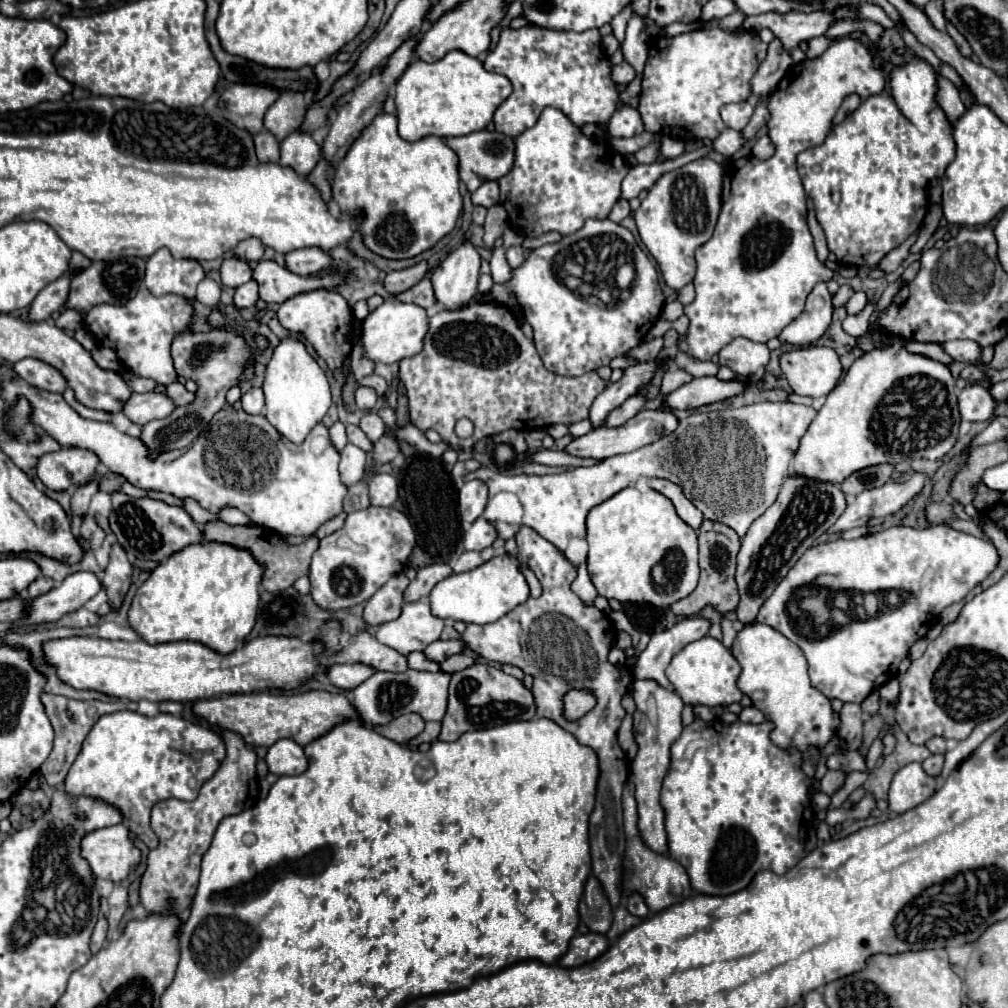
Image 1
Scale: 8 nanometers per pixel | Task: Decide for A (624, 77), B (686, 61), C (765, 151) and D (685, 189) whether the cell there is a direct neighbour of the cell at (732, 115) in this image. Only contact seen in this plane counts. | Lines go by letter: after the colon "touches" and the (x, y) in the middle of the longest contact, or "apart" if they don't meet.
A: apart
B: touches (725, 105)
C: apart
D: apart

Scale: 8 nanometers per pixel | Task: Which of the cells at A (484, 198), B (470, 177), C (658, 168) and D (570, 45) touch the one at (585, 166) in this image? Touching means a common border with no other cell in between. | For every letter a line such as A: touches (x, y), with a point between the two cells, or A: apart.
A: touches (499, 191)
B: touches (513, 162)
C: touches (621, 181)
D: touches (555, 109)

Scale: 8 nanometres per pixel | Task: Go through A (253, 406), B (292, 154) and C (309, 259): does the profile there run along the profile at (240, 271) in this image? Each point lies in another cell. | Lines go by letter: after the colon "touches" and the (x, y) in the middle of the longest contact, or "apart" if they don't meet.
A: apart
B: apart
C: apart

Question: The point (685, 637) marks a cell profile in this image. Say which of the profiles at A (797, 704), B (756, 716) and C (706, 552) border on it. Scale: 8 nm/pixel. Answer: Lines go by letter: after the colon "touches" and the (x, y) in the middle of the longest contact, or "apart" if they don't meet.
A: apart
B: apart
C: touches (689, 616)

